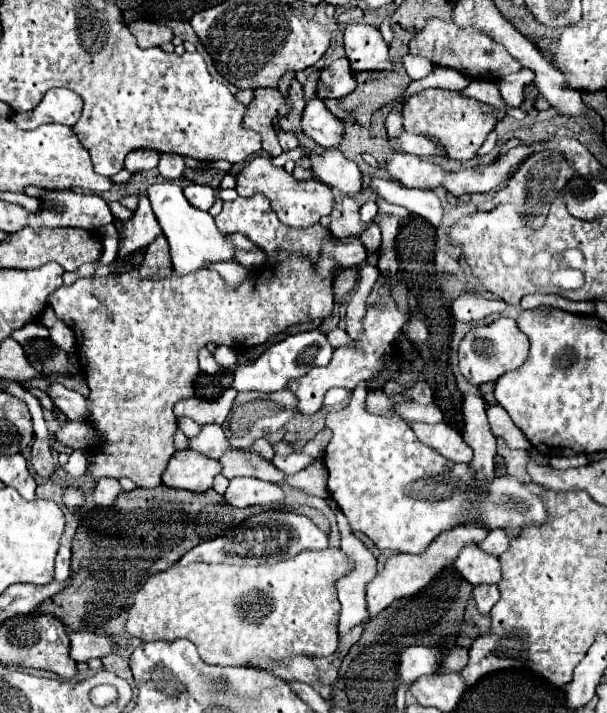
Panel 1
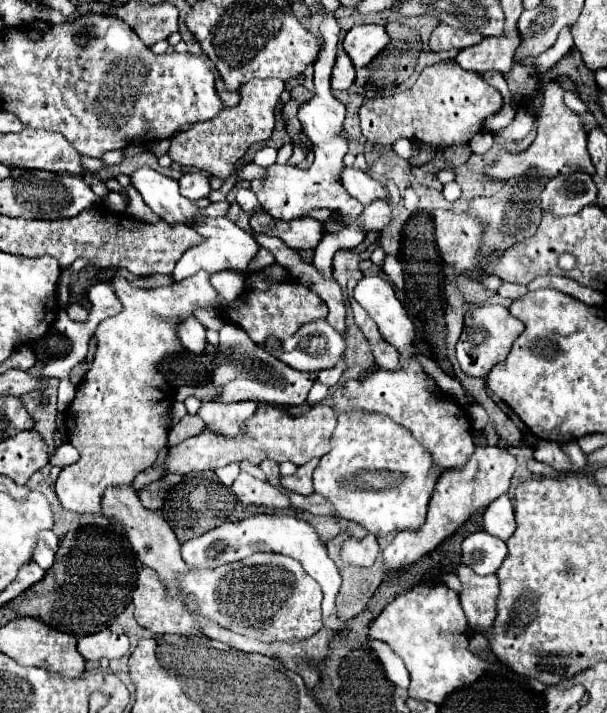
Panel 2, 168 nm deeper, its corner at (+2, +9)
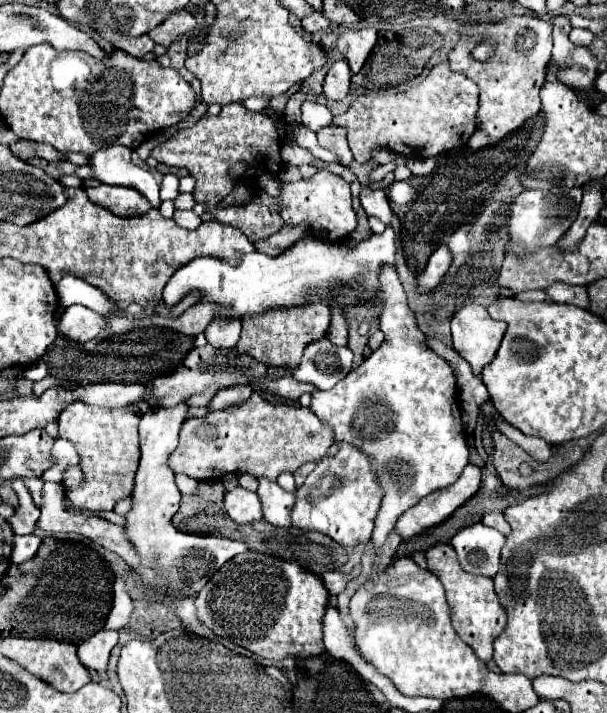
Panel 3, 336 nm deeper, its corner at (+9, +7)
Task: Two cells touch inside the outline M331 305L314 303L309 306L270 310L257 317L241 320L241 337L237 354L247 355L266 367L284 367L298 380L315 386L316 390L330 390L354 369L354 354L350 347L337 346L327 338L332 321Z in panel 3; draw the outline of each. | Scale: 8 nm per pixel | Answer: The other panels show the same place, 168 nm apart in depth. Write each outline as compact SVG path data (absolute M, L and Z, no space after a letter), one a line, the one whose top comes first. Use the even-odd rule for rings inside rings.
M314 303L309 306L270 310L257 317L241 320L241 337L237 343L237 354L247 355L254 361L262 362L266 367L284 367L294 371L308 344L327 337L327 330L332 321L331 305Z
M327 337L321 338L306 346L301 362L299 362L298 367L295 367L294 371L290 372L290 375L298 382L315 386L316 390L330 390L354 369L353 359L354 354L350 347L337 346L337 344L330 342L330 339Z

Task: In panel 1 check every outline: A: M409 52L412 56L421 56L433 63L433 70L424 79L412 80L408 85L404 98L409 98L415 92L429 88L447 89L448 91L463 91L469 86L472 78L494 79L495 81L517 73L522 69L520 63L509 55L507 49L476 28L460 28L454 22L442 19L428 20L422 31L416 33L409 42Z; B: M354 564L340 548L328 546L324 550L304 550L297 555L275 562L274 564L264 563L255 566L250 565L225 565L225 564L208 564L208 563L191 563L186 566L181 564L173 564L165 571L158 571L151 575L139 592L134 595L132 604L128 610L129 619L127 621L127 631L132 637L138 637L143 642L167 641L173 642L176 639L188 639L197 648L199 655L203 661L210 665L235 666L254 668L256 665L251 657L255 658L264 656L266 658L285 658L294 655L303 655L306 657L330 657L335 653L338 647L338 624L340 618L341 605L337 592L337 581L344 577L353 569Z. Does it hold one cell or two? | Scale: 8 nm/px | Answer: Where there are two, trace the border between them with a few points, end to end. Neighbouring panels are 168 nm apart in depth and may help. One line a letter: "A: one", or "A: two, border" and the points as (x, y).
A: two, border (434, 66), (450, 66), (471, 78)
B: one

